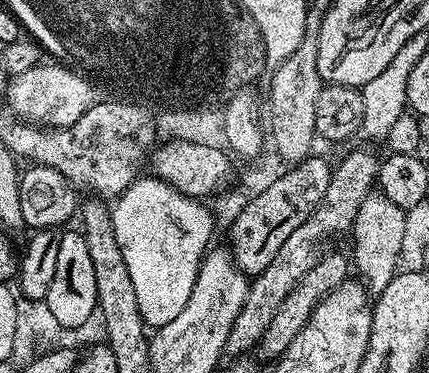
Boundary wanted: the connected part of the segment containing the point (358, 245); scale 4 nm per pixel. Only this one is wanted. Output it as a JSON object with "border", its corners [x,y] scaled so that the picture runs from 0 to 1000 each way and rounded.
{"border":[[[874,504],[858,525],[848,525],[848,547],[839,552],[839,568],[830,574],[821,609],[821,713],[865,791],[879,794],[895,772],[904,772],[918,737],[930,732],[928,689],[935,686],[937,657],[946,649],[946,584],[949,566],[914,547],[914,536],[904,536],[904,525],[895,525],[888,509]]]}

